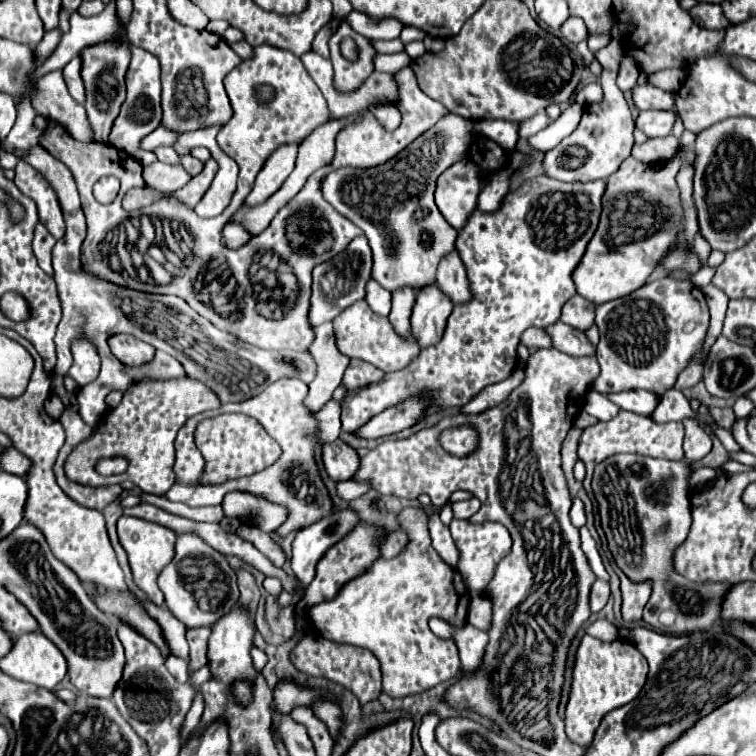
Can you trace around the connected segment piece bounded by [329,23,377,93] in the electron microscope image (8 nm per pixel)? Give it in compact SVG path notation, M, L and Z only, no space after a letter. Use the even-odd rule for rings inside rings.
M341 23L335 33L329 39L329 49L331 49L331 61L333 61L333 69L335 69L335 87L341 93L349 93L355 91L357 87L363 85L363 81L375 71L375 47L371 45L371 39L359 35L357 31L351 29L351 25ZM343 37L353 37L355 43L359 45L359 59L357 61L347 61L341 51L339 51L339 43Z

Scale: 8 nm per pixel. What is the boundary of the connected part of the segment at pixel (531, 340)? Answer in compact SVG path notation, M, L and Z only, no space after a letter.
M531 327L521 335L521 343L527 349L539 349L539 347L551 347L551 339L547 337L547 333L543 329Z

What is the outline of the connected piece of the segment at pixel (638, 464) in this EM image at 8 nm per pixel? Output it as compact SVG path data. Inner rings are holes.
M683 419L685 425L685 459L683 461L667 461L667 459L655 459L655 457L641 457L641 455L613 455L601 461L595 467L593 473L593 495L599 505L601 515L601 527L607 535L609 551L617 563L617 567L631 579L631 581L643 581L653 579L653 593L651 599L645 605L643 621L651 627L659 629L665 635L691 635L695 631L711 631L715 629L715 621L721 619L723 609L723 595L733 587L731 583L691 583L677 575L671 567L671 555L673 549L685 539L689 527L691 527L691 503L687 497L687 475L689 475L689 463L699 461L699 457L705 457L711 447L711 437L703 429L703 425L697 419Z

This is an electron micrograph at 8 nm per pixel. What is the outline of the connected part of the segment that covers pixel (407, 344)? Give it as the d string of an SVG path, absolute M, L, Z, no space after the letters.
M353 303L351 307L347 307L345 311L341 311L335 321L333 321L333 331L335 331L335 345L341 349L343 355L355 357L355 359L363 359L367 363L373 363L375 367L379 363L389 363L389 365L379 365L379 369L383 369L385 373L391 371L399 371L403 367L407 367L411 363L411 359L415 359L415 355L419 355L419 347L415 347L415 337L409 335L407 339L403 339L393 327L391 321L387 317L375 315L367 303Z

